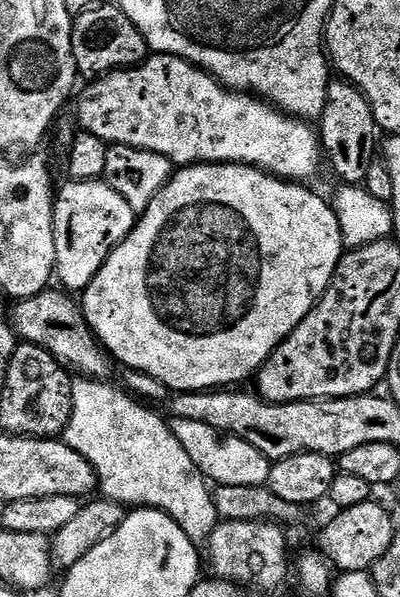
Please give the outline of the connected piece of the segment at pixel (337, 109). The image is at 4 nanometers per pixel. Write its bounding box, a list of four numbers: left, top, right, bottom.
[318,82,380,185]

